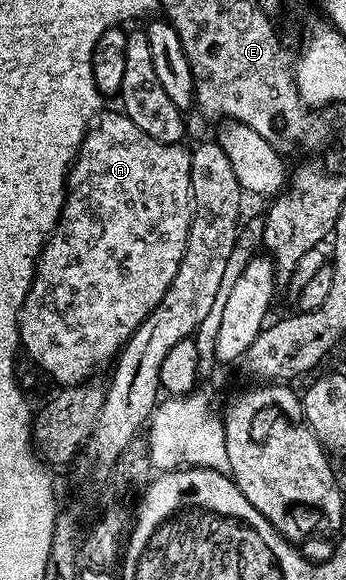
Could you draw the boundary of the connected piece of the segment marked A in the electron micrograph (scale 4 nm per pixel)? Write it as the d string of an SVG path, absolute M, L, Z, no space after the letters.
M124 111L116 112L102 112L85 132L83 143L79 147L76 159L69 166L69 175L65 179L65 202L61 208L61 218L57 220L57 226L53 228L49 240L41 249L41 255L37 258L37 270L33 273L33 282L17 316L17 330L21 336L19 345L23 353L26 353L51 380L58 381L56 384L61 387L82 384L94 376L93 372L96 369L103 368L105 364L108 366L129 342L129 336L144 323L147 315L151 315L152 309L159 304L164 293L171 287L181 260L184 259L192 223L190 150L184 149L184 144L181 143L172 145L159 143L159 139L151 139L147 131L139 131L139 127L135 127L133 120Z

